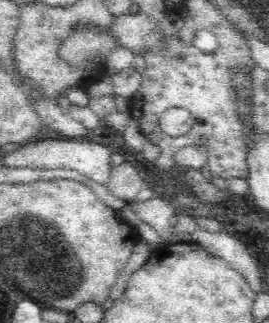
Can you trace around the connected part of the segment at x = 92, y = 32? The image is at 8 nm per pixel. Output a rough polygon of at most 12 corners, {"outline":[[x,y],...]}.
{"outline":[[75,28],[59,46],[59,58],[85,68],[107,56],[117,38],[111,30]]}

